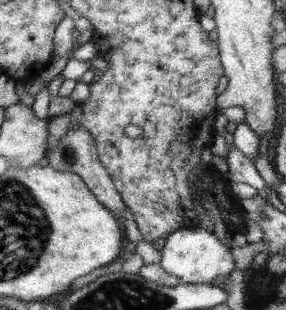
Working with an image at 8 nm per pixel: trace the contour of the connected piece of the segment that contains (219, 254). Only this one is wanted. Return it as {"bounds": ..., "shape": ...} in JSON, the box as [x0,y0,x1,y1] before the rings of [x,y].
{"bounds":[160,227,235,284],"shape":[[[202,227],[180,228],[173,231],[166,238],[166,242],[160,250],[160,267],[170,275],[178,277],[183,283],[190,284],[211,284],[214,280],[221,280],[223,276],[230,275],[235,269],[234,258],[232,258],[231,247],[224,246],[213,232],[209,232]]]}

